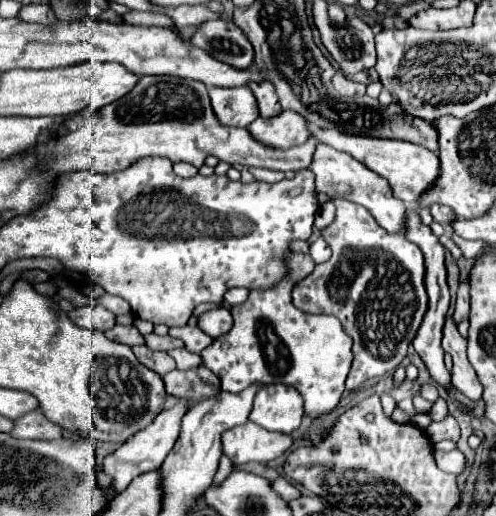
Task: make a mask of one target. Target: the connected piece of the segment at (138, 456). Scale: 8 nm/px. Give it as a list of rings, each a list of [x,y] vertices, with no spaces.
[[[179,400],[171,410],[165,410],[161,414],[157,414],[157,418],[149,424],[149,428],[133,434],[123,446],[119,446],[115,452],[111,452],[103,458],[103,472],[111,478],[111,492],[113,494],[123,492],[135,476],[153,472],[163,464],[165,456],[169,454],[169,450],[173,448],[173,444],[179,436],[181,416],[187,412],[187,404],[189,404],[189,400]]]

